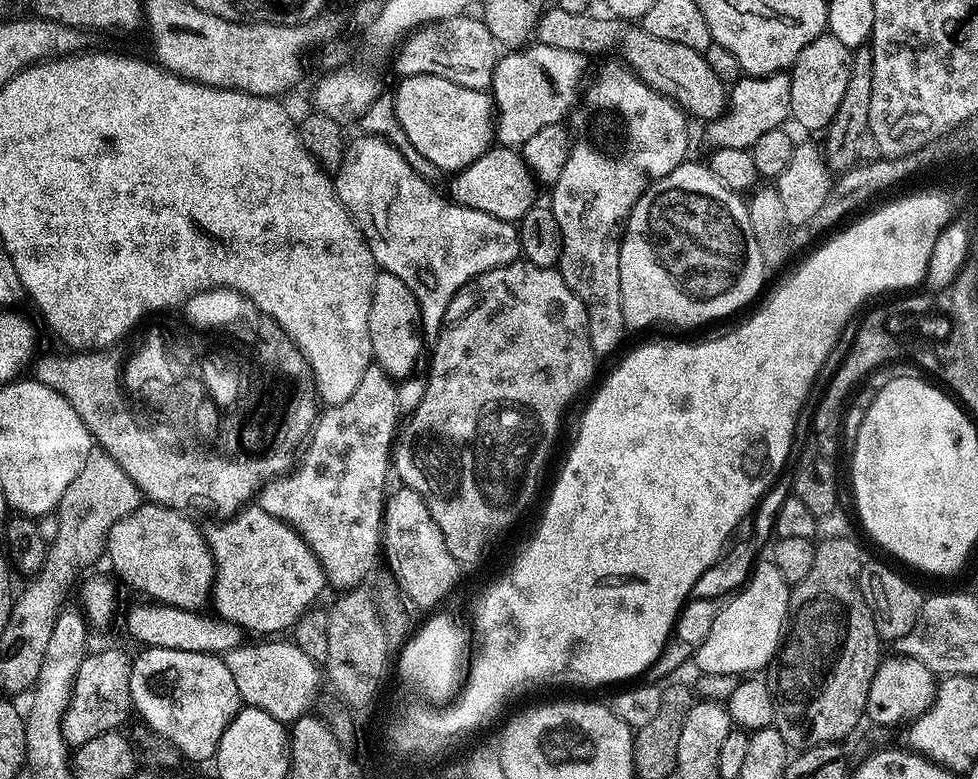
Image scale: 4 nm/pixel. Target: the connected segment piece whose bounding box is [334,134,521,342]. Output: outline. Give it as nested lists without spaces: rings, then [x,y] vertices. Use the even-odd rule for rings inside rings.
[[[360,134],[356,141],[349,143],[344,149],[344,161],[340,163],[340,169],[334,174],[334,187],[336,197],[342,202],[342,206],[352,215],[352,221],[358,225],[360,232],[364,236],[364,240],[368,244],[372,257],[375,258],[377,265],[383,271],[394,274],[398,278],[402,278],[402,282],[406,282],[406,286],[410,286],[413,298],[418,302],[420,307],[420,326],[425,341],[435,341],[436,336],[440,333],[440,323],[446,314],[446,306],[450,306],[452,295],[460,291],[462,286],[466,286],[466,282],[470,282],[478,274],[494,270],[498,266],[502,266],[506,262],[511,262],[521,255],[520,250],[520,234],[515,223],[499,220],[490,214],[486,214],[482,210],[474,210],[473,208],[464,208],[460,204],[453,202],[451,199],[439,196],[437,189],[427,184],[423,177],[418,175],[411,168],[403,154],[396,149],[395,146],[388,143],[387,140],[381,139],[379,136]]]

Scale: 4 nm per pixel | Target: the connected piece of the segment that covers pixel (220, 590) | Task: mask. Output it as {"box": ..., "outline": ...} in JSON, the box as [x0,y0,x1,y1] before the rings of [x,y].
{"box":[202,506,326,634],"outline":[[[248,506],[235,516],[223,522],[208,522],[203,525],[202,531],[205,540],[208,541],[208,548],[212,552],[212,559],[216,566],[216,575],[214,577],[214,600],[216,596],[216,608],[214,608],[215,615],[222,620],[229,620],[234,622],[240,628],[244,629],[245,633],[252,634],[252,632],[276,632],[272,634],[280,634],[280,631],[291,629],[292,625],[296,623],[300,617],[317,603],[316,595],[319,594],[323,588],[326,588],[326,581],[324,579],[324,572],[320,568],[320,564],[316,561],[316,555],[310,550],[308,543],[288,524],[283,524],[278,518],[274,518],[266,512],[266,510],[259,506]]]}

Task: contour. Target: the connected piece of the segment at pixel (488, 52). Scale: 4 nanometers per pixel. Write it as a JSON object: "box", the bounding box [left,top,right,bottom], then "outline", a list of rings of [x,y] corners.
{"box":[394,14,498,89],"outline":[[[463,14],[449,20],[427,23],[417,28],[404,42],[405,44],[400,50],[400,58],[394,62],[394,68],[396,64],[401,77],[430,74],[438,78],[446,78],[450,82],[458,82],[458,86],[463,88],[491,89],[498,59],[498,45],[494,34],[490,34],[490,30],[485,26],[483,19],[476,17],[475,20],[472,14]]]}

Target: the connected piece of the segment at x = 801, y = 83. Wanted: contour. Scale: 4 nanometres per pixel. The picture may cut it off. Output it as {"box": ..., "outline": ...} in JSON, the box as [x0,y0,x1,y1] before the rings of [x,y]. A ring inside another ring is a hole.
{"box":[790,34,852,132],"outline":[[[831,34],[814,38],[798,54],[790,69],[790,116],[808,132],[827,129],[838,112],[842,94],[850,78],[852,52]]]}

